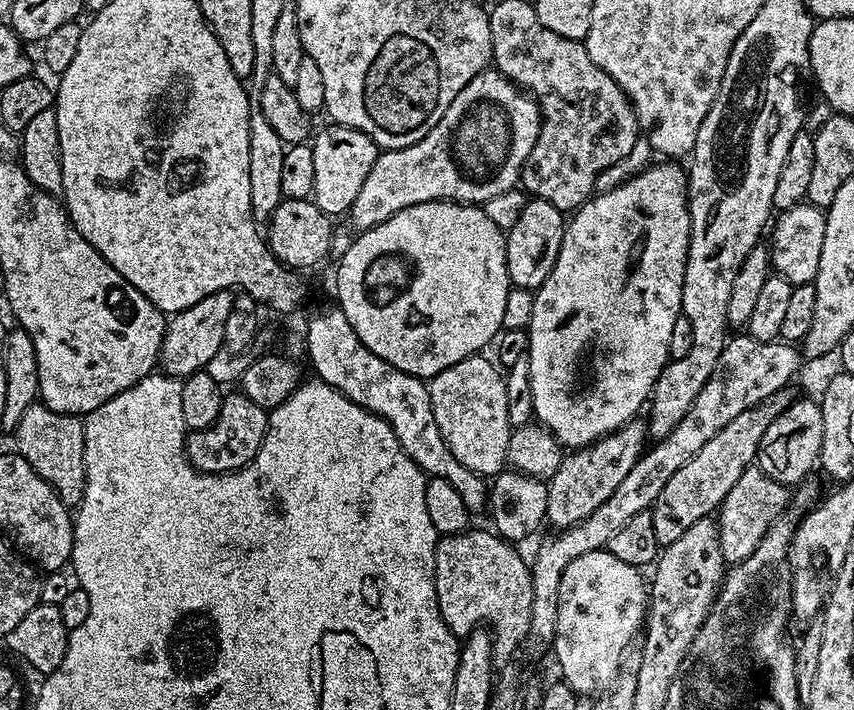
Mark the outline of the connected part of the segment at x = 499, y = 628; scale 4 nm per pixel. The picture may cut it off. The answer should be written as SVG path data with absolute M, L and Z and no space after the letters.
M473 527L467 532L455 532L449 536L441 535L436 542L436 553L434 554L434 582L436 583L436 601L440 607L442 618L446 622L446 626L452 631L457 638L468 636L474 629L481 626L490 626L492 634L492 643L494 645L494 652L497 657L505 656L511 658L515 651L518 650L518 642L521 636L522 629L522 613L525 610L525 569L522 567L522 556L515 552L513 545L509 541L503 540L500 536L496 535L495 531L487 530L483 532L482 529Z

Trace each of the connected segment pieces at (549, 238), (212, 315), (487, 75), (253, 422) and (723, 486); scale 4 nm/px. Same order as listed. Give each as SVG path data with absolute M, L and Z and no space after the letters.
M533 199L530 206L522 213L522 218L514 222L514 226L507 229L504 245L506 246L506 270L508 282L511 288L518 290L521 295L537 297L546 286L546 282L554 274L554 266L558 262L558 254L562 250L562 238L564 237L565 217L545 200Z
M215 292L201 296L194 306L175 313L165 323L164 337L160 347L159 367L164 367L163 375L168 378L177 376L183 378L204 370L210 358L224 348L224 335L226 334L226 318L230 315L233 293Z
M498 70L479 72L450 102L446 114L418 142L377 155L350 209L351 227L373 228L386 218L422 202L454 200L482 206L494 194L516 187L518 164L533 136L533 121L512 81Z
M232 390L225 395L222 410L209 428L197 432L189 431L184 444L184 454L199 472L237 472L247 466L258 454L268 429L268 412L239 390Z
M788 380L785 384L774 382L766 391L755 396L738 414L726 418L687 462L682 462L670 482L662 486L662 494L658 494L654 505L656 510L657 530L661 537L675 538L683 536L685 532L695 529L700 519L708 518L718 498L726 494L730 482L738 475L738 470L746 466L748 460L756 455L756 447L762 438L762 430L778 418L778 414L784 414L786 410L803 403L808 397L808 384L804 380Z

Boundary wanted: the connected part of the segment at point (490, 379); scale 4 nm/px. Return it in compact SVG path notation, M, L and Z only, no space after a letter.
M477 354L467 356L462 362L454 362L454 366L450 366L439 372L437 376L431 377L427 381L427 385L430 390L430 406L434 406L434 422L438 422L438 430L442 430L442 438L446 438L446 446L450 450L450 454L454 454L454 458L458 458L458 462L462 462L462 466L466 466L471 472L476 472L485 478L495 478L499 472L505 471L508 464L508 443L510 442L513 426L510 413L507 410L505 377L502 375L501 370L499 372L486 357L487 355Z

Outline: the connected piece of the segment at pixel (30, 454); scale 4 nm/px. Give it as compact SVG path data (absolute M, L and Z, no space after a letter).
M37 402L22 414L14 433L15 451L57 492L67 506L79 506L86 490L84 420L79 415L55 412Z

